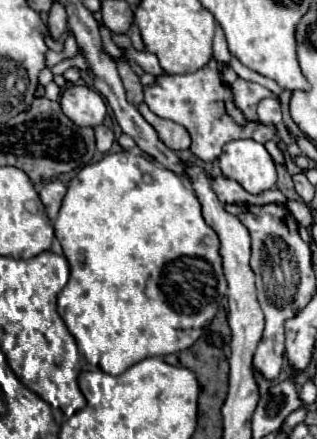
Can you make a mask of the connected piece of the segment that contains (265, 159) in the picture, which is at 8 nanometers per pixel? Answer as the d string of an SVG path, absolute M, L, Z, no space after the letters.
M232 140L222 148L222 154L220 154L218 160L220 160L222 174L230 180L236 180L250 194L260 194L264 190L274 188L274 184L276 184L276 166L274 166L270 154L266 152L266 148L260 142Z

